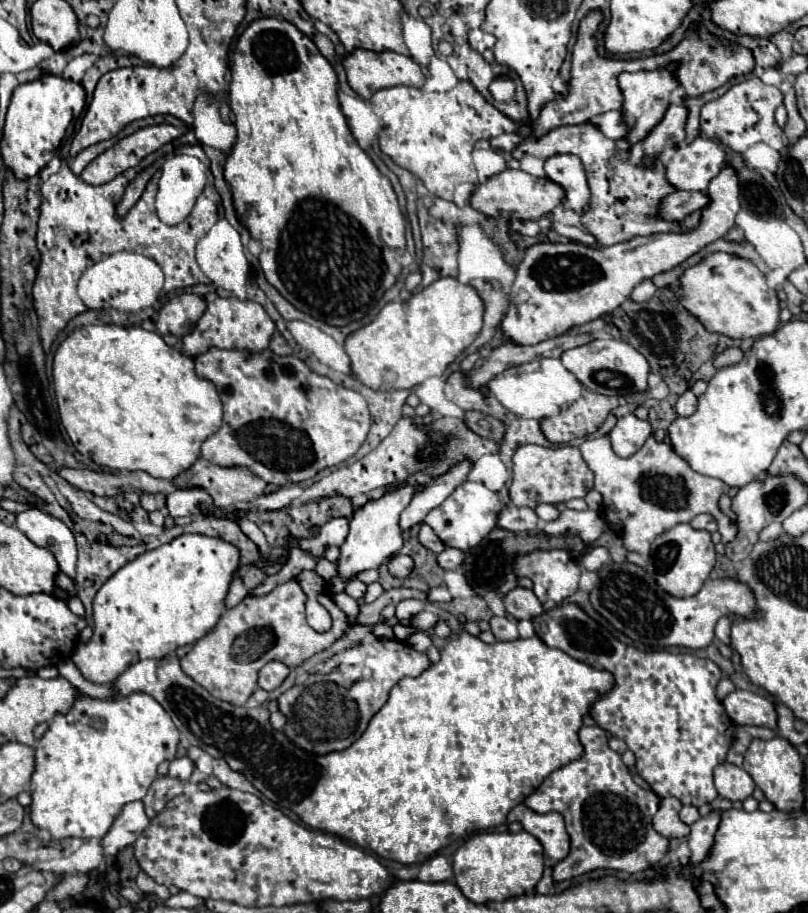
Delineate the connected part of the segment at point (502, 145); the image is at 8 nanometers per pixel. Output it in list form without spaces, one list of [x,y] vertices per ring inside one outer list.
[[[503,133],[503,135],[495,137],[495,139],[491,139],[491,147],[493,149],[501,149],[501,151],[513,151],[523,137],[525,135],[521,135],[521,133],[511,133],[511,135]]]

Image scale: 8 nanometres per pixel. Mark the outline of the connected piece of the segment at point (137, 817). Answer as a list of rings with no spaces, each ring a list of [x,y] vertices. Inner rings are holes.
[[[143,801],[127,803],[121,811],[121,815],[115,819],[109,833],[103,837],[103,847],[107,855],[115,855],[117,851],[125,849],[127,845],[133,845],[137,837],[145,831],[149,825],[149,817],[145,815]]]

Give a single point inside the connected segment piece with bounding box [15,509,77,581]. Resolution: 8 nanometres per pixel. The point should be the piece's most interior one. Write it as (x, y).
(43, 529)

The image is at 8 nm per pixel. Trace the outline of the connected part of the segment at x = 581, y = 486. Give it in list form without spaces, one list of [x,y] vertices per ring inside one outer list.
[[[523,445],[513,455],[513,481],[509,487],[511,501],[517,507],[535,509],[539,503],[567,503],[575,497],[585,497],[593,489],[593,473],[581,457],[581,451],[571,445],[537,447]]]

